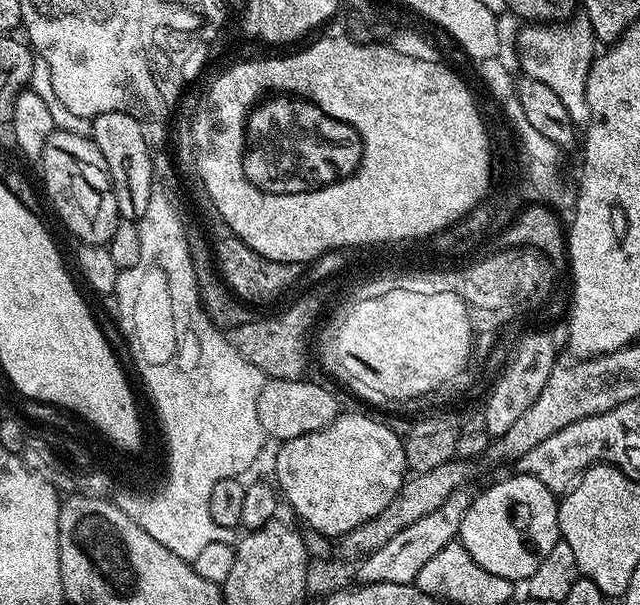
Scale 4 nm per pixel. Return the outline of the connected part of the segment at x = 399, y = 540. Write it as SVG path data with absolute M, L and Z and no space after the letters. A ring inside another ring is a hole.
M463 488L452 492L452 496L448 496L448 500L440 504L440 508L436 508L436 512L428 512L428 516L414 521L413 524L408 524L408 528L404 528L404 532L396 532L396 536L392 536L388 544L383 544L382 547L376 548L376 552L361 559L357 563L357 581L361 584L376 584L377 582L404 584L405 586L413 584L416 576L420 576L420 568L424 568L427 560L432 560L432 556L436 556L436 552L444 548L444 544L458 538L460 524L470 507L472 494L468 491L469 489Z

